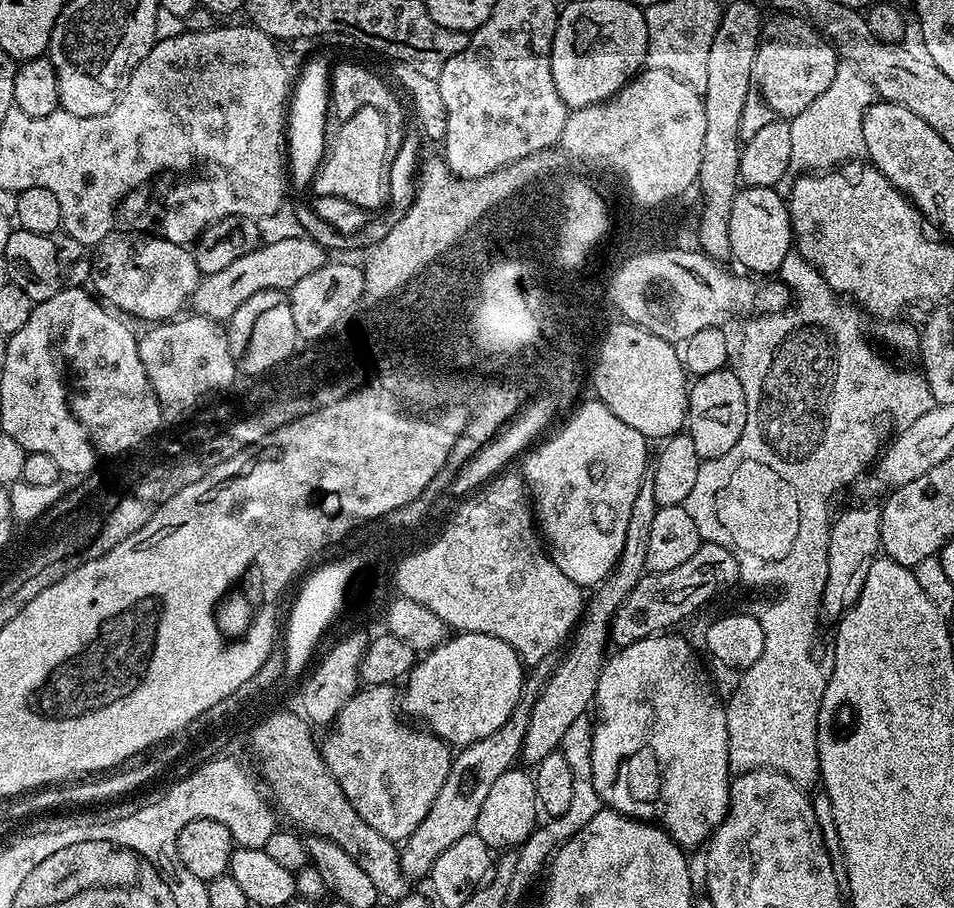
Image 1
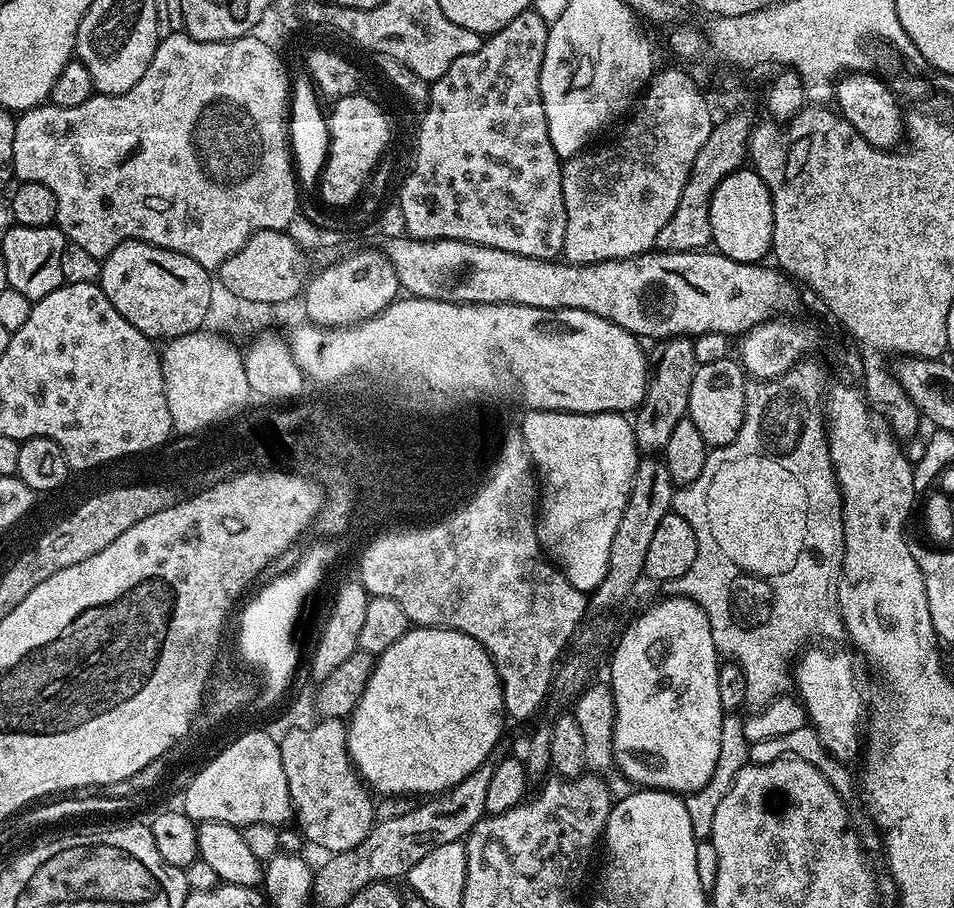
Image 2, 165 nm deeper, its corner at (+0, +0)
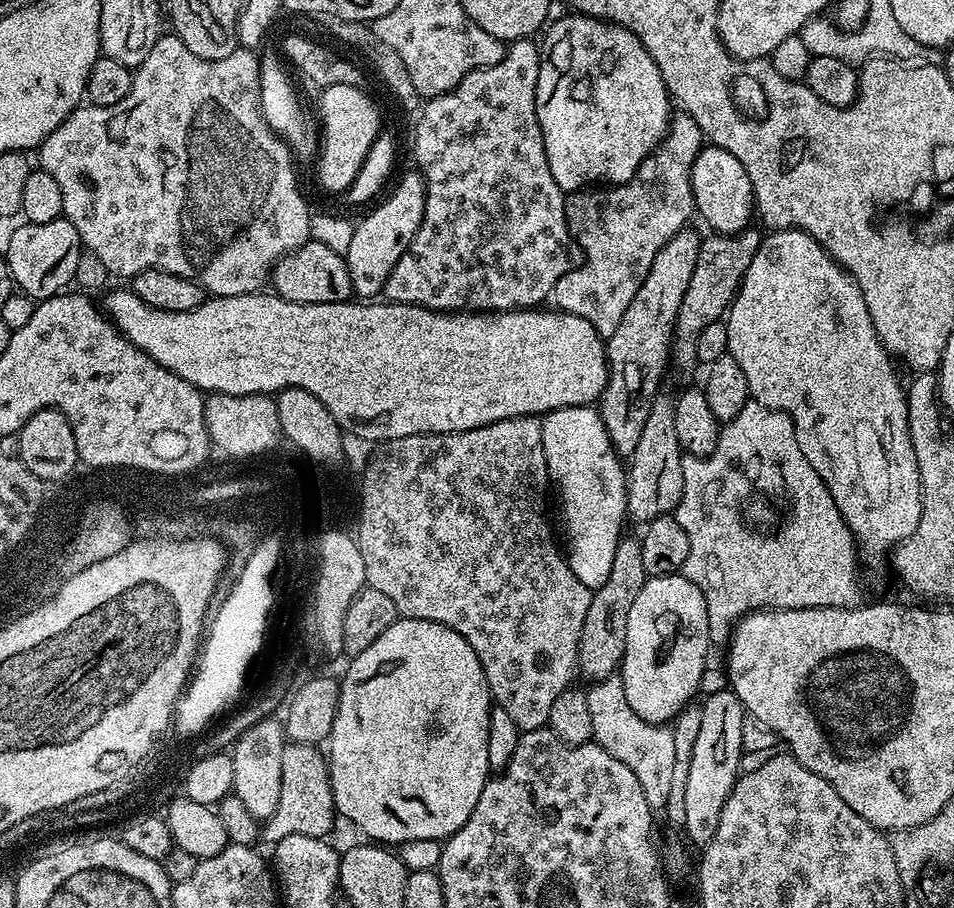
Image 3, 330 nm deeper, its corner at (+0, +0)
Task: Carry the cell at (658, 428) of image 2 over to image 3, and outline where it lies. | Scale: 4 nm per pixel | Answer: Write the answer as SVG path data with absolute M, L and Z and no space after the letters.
M749 226L742 232L735 232L733 236L708 234L701 239L694 278L690 278L690 286L686 286L686 298L682 298L682 306L678 306L678 318L672 331L670 368L678 375L688 376L698 368L698 334L702 334L702 330L706 330L710 322L721 319L736 299L736 293L740 290L754 254L758 254L762 239L761 229L755 227Z

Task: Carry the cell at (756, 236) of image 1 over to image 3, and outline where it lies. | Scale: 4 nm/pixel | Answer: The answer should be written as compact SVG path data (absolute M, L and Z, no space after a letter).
M705 146L700 149L698 158L692 167L692 199L695 211L709 224L716 234L733 236L749 227L754 216L754 201L750 174L742 167L742 162L734 158L734 154L726 154L726 150Z

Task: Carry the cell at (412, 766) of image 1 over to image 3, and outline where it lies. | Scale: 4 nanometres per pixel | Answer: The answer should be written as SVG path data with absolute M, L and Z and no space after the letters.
M285 743L282 750L282 794L278 794L278 810L263 821L263 843L273 846L292 834L324 838L335 820L338 820L338 813L332 797L332 778L328 775L325 753L311 744Z

